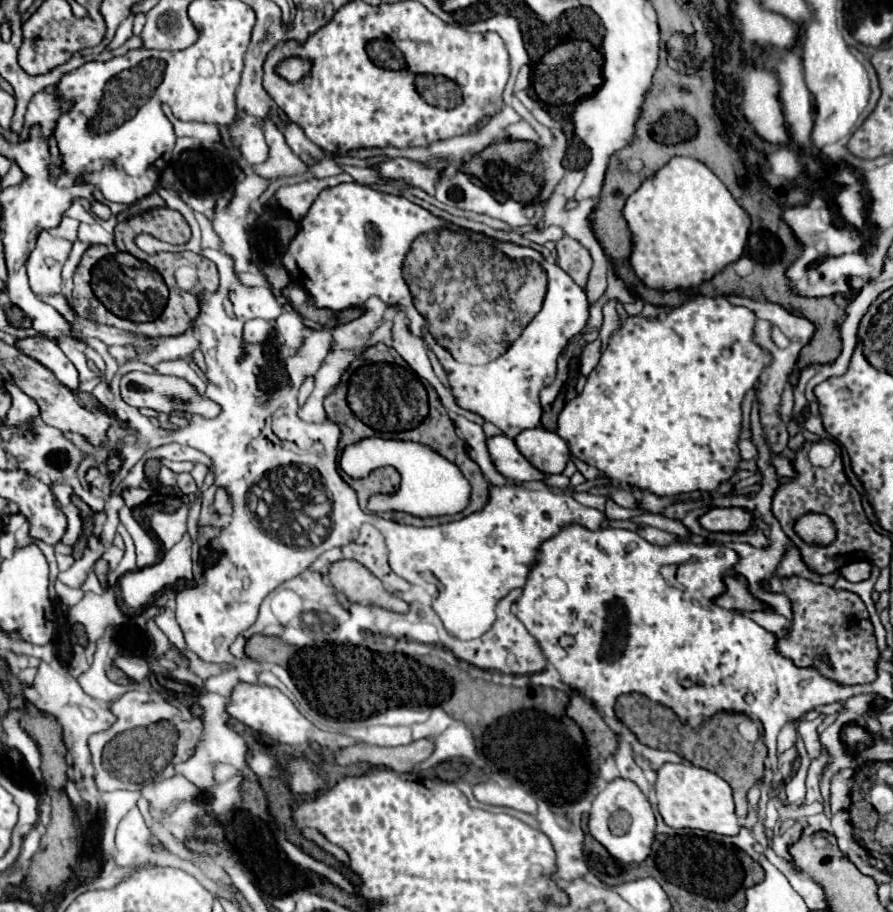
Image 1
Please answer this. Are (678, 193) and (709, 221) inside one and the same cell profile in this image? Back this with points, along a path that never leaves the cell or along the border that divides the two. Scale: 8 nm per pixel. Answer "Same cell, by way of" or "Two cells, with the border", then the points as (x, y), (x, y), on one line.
Same cell, by way of (687, 214)

